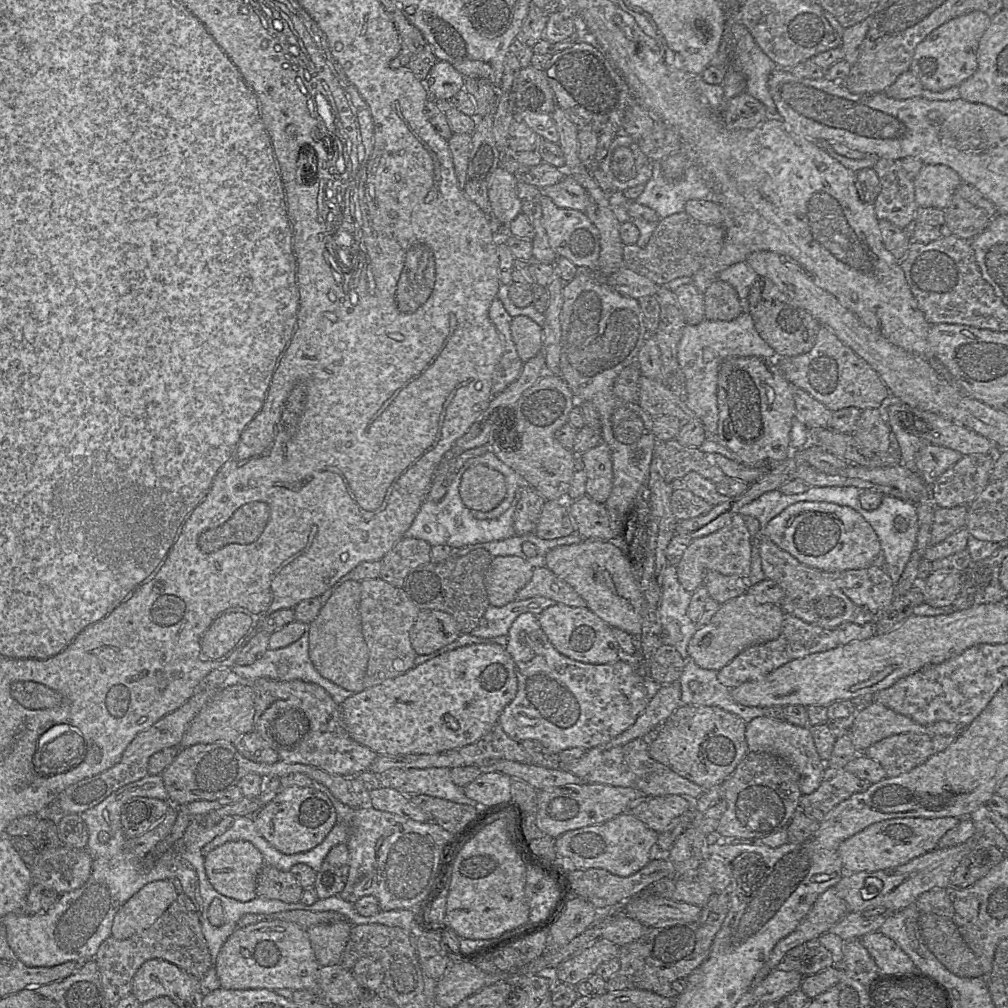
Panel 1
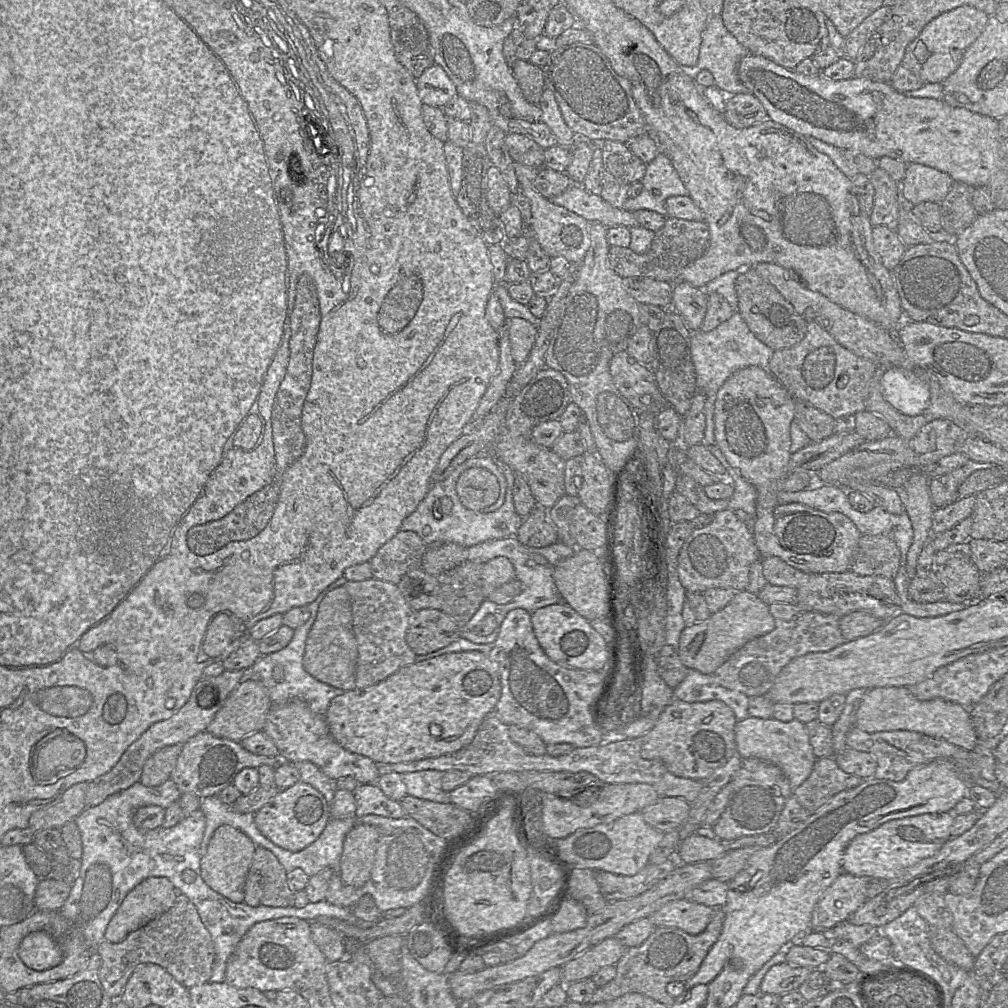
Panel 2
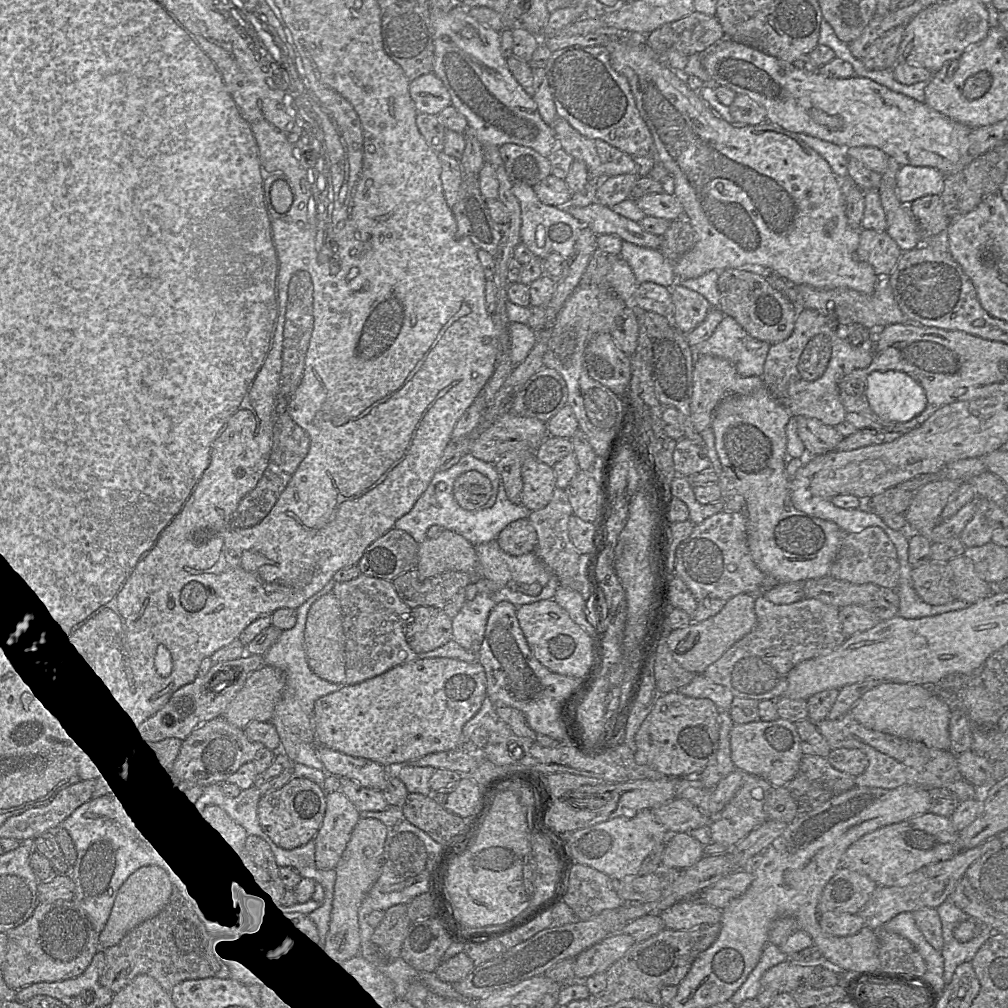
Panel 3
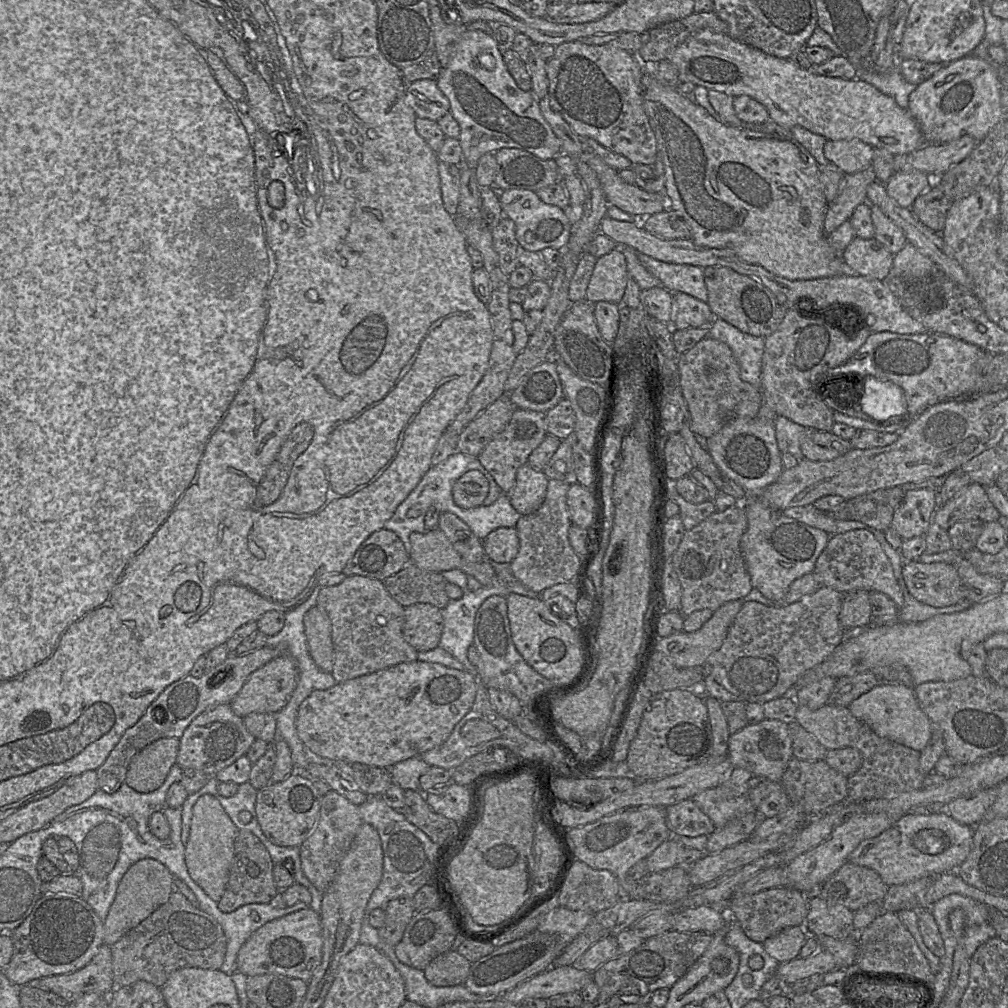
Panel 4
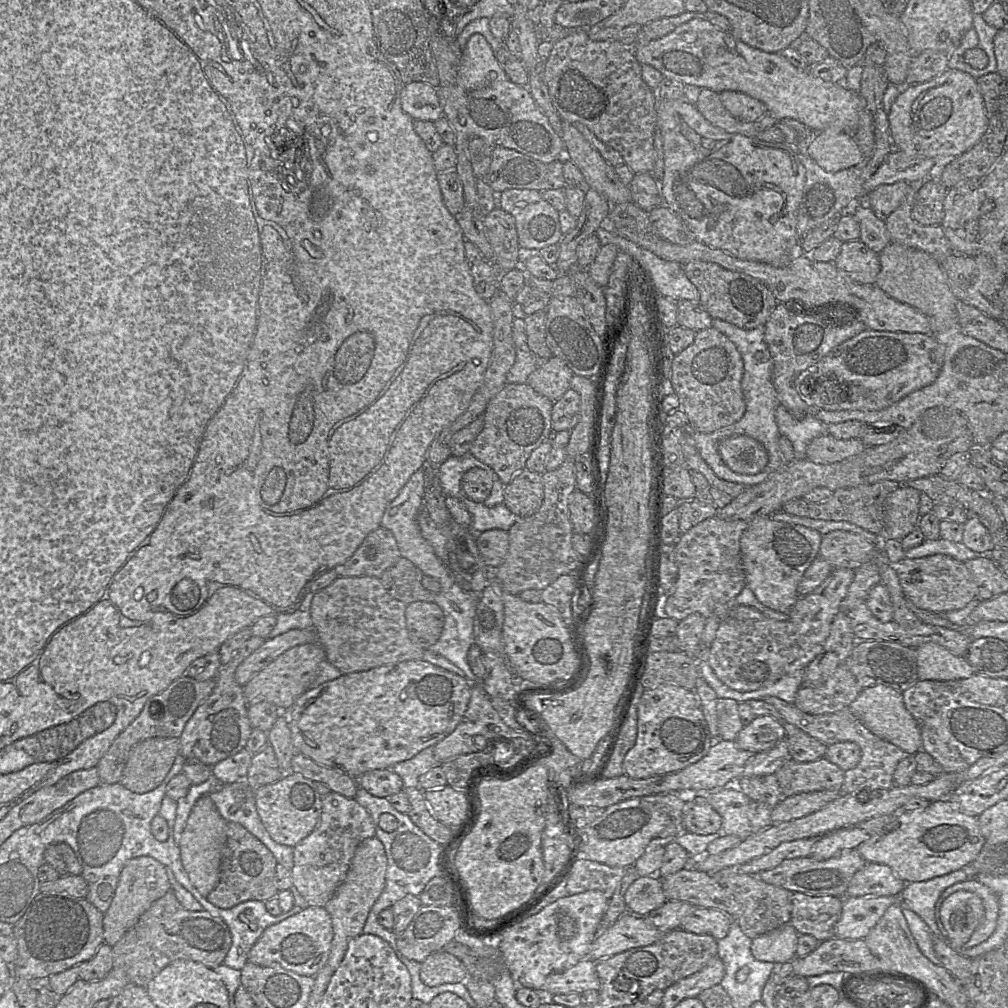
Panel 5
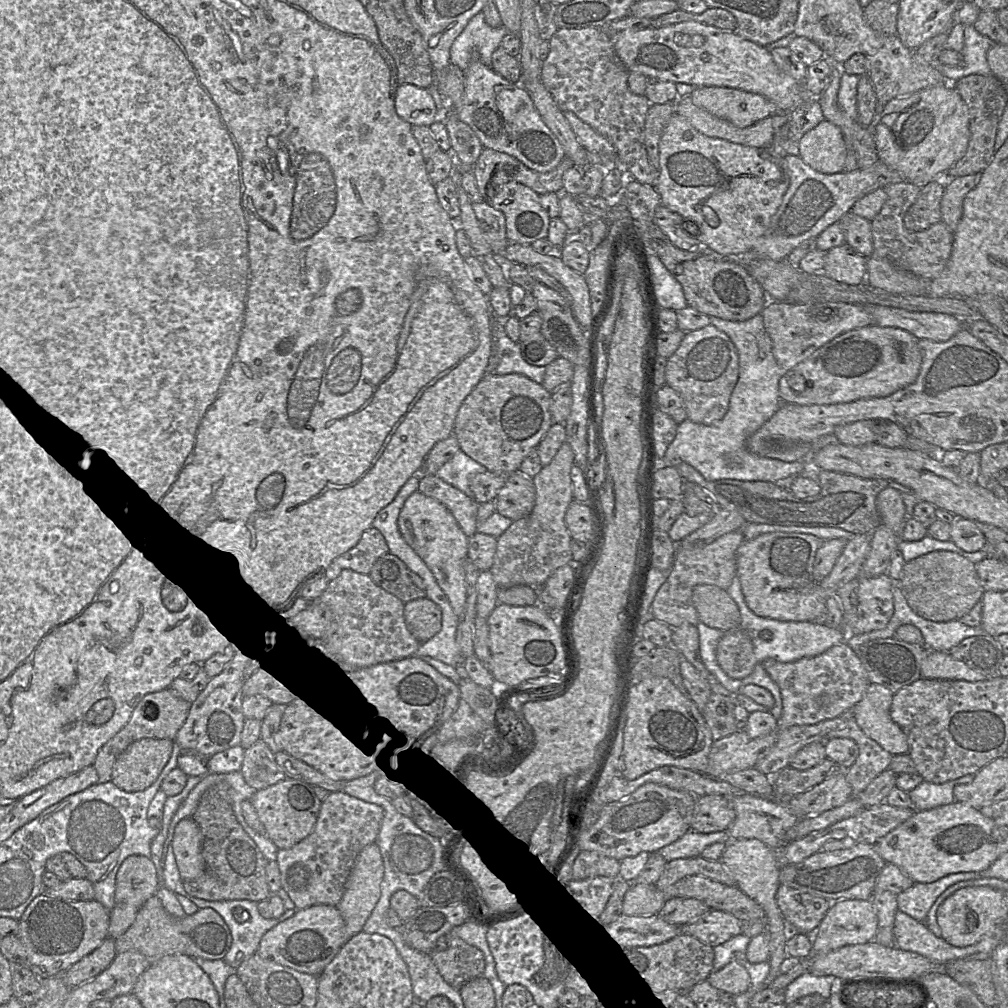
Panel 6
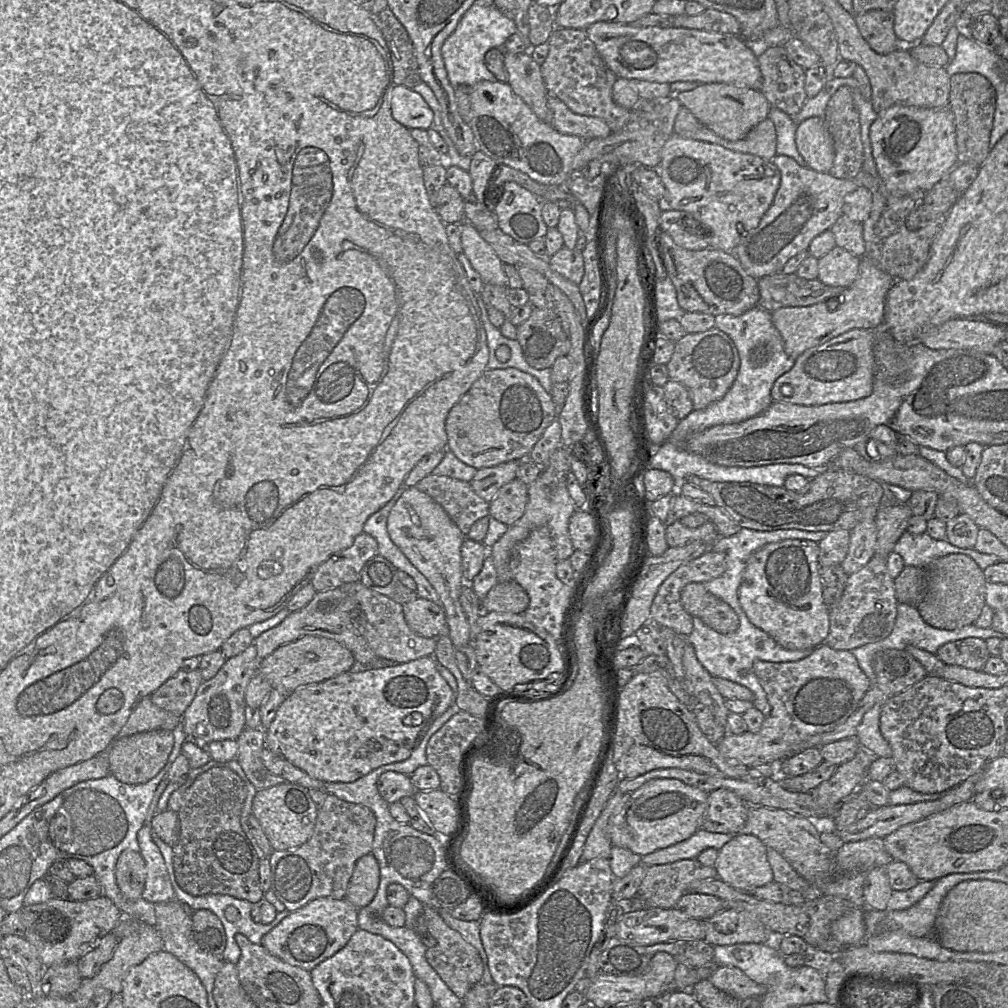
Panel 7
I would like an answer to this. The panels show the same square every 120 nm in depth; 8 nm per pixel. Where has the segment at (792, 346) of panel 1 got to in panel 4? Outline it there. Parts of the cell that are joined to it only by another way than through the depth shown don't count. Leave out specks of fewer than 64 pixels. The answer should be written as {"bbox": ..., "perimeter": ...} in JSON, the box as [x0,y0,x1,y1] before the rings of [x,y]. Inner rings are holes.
{"bbox":[704,268,787,337],"perimeter":[[[704,268],[704,282],[708,293],[707,304],[715,318],[728,322],[744,333],[767,337],[778,328],[786,314],[787,306],[780,304],[776,296],[760,281],[730,268]]]}

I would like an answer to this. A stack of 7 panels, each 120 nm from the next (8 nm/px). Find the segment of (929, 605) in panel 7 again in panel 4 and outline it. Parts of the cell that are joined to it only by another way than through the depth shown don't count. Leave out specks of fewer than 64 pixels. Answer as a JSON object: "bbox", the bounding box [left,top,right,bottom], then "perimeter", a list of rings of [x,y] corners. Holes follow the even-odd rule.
{"bbox":[902,561,966,607],"perimeter":[[[904,561],[902,575],[909,593],[924,604],[947,607],[966,599],[953,563]]]}

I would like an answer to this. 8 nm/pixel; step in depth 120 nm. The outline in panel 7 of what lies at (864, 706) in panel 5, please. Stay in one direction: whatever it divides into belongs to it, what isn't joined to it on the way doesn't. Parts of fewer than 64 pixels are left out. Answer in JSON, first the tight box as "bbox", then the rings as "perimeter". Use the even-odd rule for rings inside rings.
{"bbox":[856,704,891,757],"perimeter":[[[875,704],[863,716],[856,730],[859,744],[873,751],[878,757],[891,757],[891,747],[880,731],[881,704]]]}

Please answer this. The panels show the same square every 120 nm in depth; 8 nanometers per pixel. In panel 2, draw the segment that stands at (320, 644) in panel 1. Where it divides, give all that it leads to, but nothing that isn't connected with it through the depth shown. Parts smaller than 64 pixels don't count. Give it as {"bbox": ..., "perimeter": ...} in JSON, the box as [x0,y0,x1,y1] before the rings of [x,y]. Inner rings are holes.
{"bbox":[303,585,358,691],"perimeter":[[[342,585],[329,591],[319,604],[315,621],[307,635],[303,667],[318,681],[343,691],[350,691],[356,688],[357,658],[358,650],[352,626],[350,597]]]}

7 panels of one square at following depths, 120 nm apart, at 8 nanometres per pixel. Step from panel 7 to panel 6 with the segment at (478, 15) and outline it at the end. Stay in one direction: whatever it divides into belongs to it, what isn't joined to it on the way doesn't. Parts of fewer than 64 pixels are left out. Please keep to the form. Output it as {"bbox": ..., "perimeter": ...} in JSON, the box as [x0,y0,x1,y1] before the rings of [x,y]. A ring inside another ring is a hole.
{"bbox":[450,11,510,71],"perimeter":[[[482,11],[473,16],[463,31],[457,36],[450,48],[450,63],[465,71],[473,60],[479,60],[487,67],[492,67],[492,54],[500,47],[503,37],[510,33],[504,25],[490,27]]]}

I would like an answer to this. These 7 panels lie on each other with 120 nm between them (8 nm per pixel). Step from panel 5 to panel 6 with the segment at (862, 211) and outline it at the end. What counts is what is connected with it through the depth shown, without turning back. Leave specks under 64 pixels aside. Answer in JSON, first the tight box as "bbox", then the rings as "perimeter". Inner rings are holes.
{"bbox":[839,211,873,258],"perimeter":[[[848,211],[839,220],[845,236],[845,243],[869,258],[873,252],[871,221]]]}

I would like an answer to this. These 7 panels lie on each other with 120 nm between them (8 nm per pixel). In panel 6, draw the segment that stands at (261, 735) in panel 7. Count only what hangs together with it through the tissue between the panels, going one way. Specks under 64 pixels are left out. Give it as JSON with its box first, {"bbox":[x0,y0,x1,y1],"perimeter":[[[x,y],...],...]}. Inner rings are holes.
{"bbox":[241,739,286,791],"perimeter":[[[262,739],[244,751],[241,773],[255,791],[265,789],[286,779],[278,767],[274,753]]]}

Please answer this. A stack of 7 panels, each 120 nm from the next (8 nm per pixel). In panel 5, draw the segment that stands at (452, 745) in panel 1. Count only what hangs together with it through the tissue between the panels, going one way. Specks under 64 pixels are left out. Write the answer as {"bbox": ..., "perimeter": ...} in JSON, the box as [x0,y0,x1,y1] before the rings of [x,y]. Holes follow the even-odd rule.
{"bbox":[282,660,471,778],"perimeter":[[[409,660],[396,664],[388,664],[367,671],[343,674],[340,678],[308,689],[299,696],[288,712],[282,712],[287,718],[293,746],[297,754],[310,758],[315,763],[344,772],[348,776],[358,778],[360,775],[372,771],[389,768],[399,762],[413,758],[422,750],[433,747],[451,734],[462,720],[471,695],[471,683],[465,678],[439,668],[423,660]]]}

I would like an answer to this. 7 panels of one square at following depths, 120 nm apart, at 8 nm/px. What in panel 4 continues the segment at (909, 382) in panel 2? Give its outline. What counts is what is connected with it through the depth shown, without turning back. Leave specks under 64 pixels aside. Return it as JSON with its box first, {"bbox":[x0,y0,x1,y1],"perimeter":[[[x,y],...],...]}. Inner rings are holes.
{"bbox":[859,376,907,423],"perimeter":[[[872,376],[864,378],[859,396],[861,410],[877,423],[885,423],[892,417],[907,413],[907,401],[903,390],[889,381]]]}

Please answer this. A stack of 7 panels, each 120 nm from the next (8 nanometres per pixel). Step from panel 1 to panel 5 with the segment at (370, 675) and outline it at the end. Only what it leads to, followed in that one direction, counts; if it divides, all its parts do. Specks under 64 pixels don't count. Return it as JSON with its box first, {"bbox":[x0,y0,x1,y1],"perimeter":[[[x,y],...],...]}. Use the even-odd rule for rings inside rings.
{"bbox":[310,576,424,674],"perimeter":[[[371,576],[338,577],[328,587],[315,593],[310,615],[316,642],[324,649],[326,660],[342,674],[367,671],[376,667],[409,660],[422,660],[424,650],[414,644],[406,628],[407,604],[392,598],[379,578]]]}

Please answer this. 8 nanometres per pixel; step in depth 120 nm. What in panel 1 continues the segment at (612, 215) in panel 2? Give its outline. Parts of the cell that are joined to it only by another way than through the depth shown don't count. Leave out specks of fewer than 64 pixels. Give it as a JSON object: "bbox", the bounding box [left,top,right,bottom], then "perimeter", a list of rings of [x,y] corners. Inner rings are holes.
{"bbox":[541,176,588,212],"perimeter":[[[571,176],[558,183],[541,189],[542,195],[549,197],[558,207],[584,212],[588,206],[588,196],[583,187]]]}

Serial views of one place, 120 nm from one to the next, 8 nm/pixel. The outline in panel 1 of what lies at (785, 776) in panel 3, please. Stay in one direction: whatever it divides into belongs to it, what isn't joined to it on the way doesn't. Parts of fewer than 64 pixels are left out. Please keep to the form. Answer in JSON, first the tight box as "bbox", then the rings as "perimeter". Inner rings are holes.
{"bbox":[745,716,826,794],"perimeter":[[[761,716],[746,723],[745,738],[749,752],[770,753],[788,762],[799,773],[802,794],[811,794],[819,787],[826,763],[819,757],[809,728]]]}

